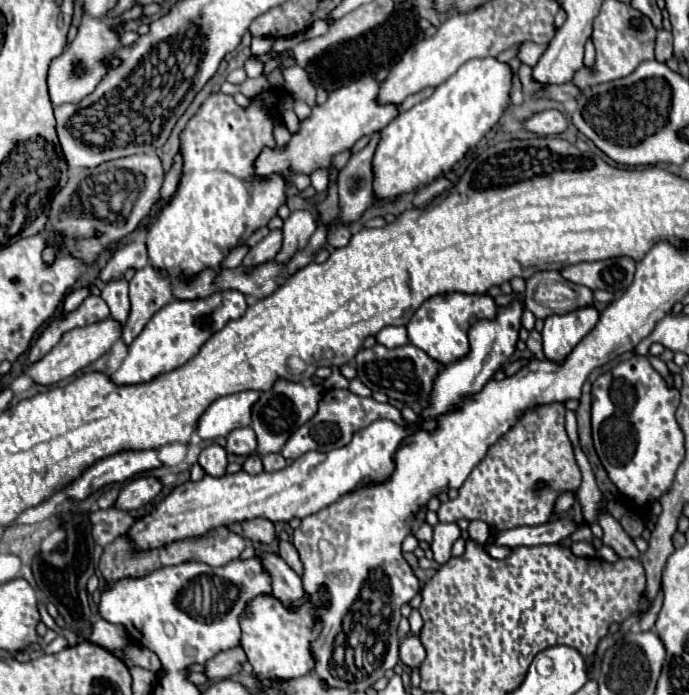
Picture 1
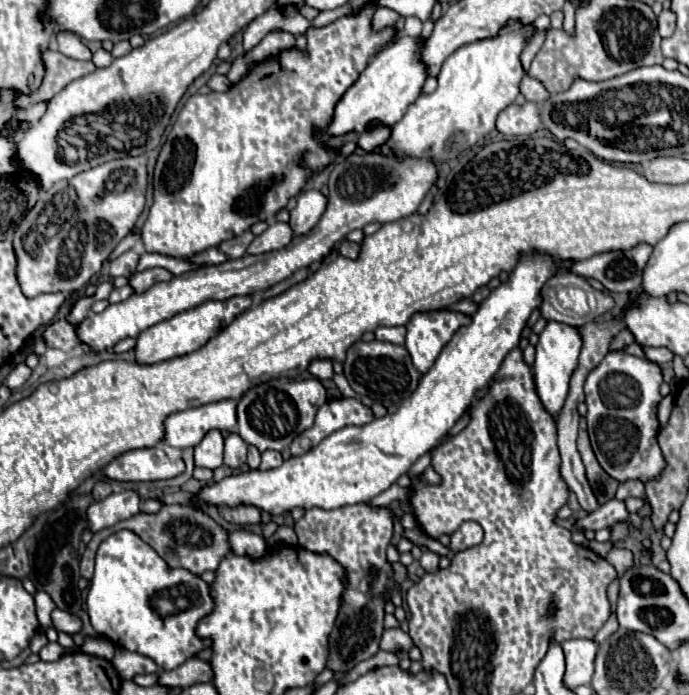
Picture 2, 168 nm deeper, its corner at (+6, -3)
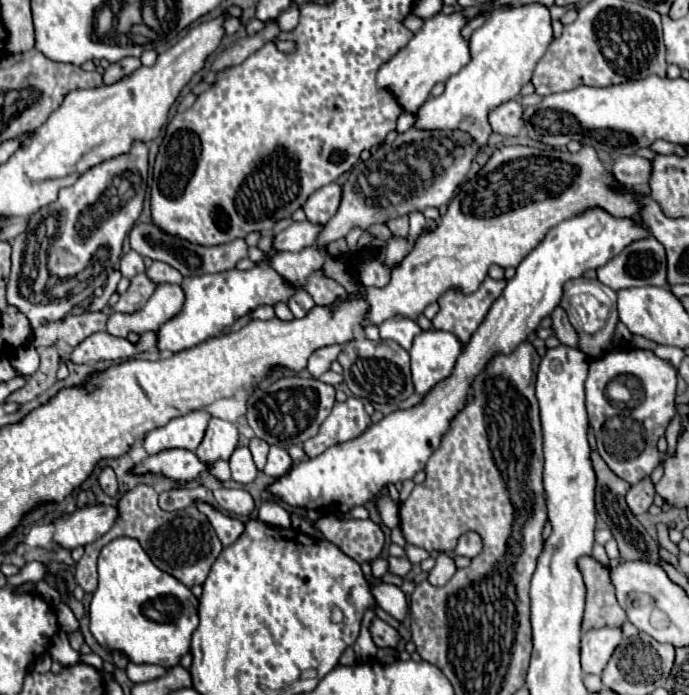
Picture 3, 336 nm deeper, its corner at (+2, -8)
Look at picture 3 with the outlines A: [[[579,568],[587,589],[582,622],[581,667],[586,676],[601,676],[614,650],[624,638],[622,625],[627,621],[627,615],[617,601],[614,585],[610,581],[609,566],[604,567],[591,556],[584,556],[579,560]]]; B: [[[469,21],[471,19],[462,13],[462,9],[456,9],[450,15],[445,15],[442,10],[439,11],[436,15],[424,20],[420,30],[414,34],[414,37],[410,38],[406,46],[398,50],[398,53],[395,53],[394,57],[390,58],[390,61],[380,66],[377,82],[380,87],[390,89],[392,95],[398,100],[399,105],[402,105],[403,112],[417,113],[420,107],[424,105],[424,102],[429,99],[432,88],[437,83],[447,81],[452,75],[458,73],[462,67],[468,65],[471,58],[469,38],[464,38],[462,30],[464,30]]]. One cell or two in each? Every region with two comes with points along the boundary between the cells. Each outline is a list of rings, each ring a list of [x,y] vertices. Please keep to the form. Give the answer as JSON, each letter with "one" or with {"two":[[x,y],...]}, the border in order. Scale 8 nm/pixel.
{"A":{"two":[[621,626],[599,626],[583,632]]},"B":"one"}

